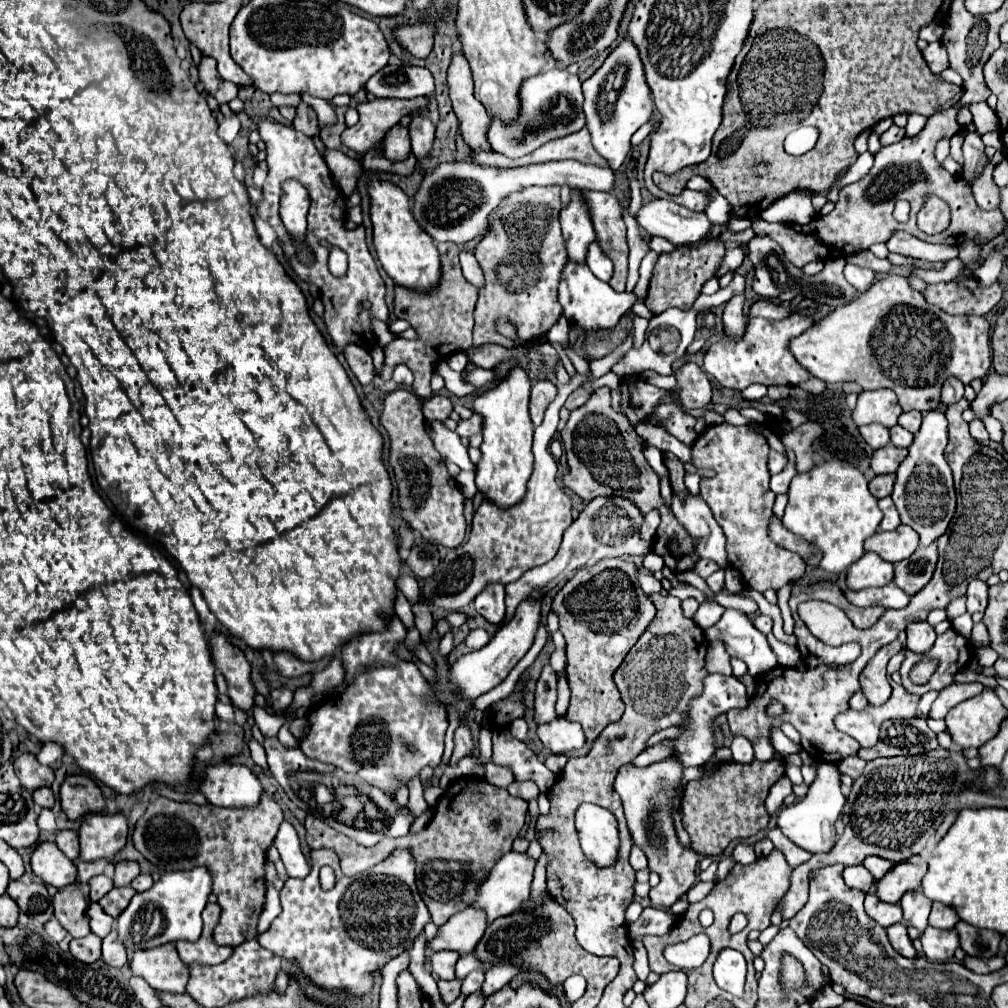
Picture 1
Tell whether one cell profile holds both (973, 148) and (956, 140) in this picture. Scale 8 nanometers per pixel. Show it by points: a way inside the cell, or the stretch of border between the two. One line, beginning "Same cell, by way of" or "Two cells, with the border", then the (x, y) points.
Two cells, with the border (962, 168), (965, 163), (964, 153), (962, 152), (962, 144), (964, 144), (964, 133)

